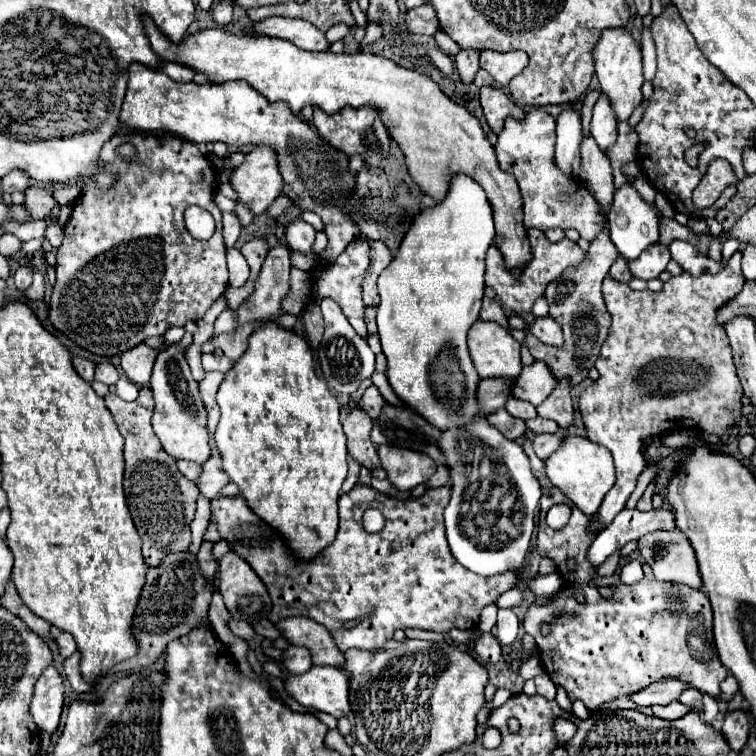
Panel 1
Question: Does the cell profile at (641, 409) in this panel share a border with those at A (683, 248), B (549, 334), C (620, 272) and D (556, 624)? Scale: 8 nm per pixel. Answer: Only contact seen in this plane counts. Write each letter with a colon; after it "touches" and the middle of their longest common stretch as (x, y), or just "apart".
A: touches (710, 272)
B: apart
C: touches (617, 280)
D: touches (591, 524)

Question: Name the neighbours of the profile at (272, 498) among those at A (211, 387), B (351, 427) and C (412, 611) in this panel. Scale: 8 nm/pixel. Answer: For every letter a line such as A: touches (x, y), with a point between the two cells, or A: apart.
A: touches (218, 389)
B: touches (344, 436)
C: touches (283, 537)

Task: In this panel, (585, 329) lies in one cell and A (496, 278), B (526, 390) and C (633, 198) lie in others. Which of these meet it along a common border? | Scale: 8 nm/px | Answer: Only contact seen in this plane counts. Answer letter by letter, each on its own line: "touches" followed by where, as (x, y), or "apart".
A: touches (563, 272)
B: touches (549, 367)
C: touches (612, 240)

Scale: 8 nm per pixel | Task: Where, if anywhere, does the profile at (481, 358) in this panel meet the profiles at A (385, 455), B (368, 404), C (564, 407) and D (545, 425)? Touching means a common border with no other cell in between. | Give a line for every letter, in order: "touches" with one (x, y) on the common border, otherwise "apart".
A: apart
B: apart
C: apart
D: apart

